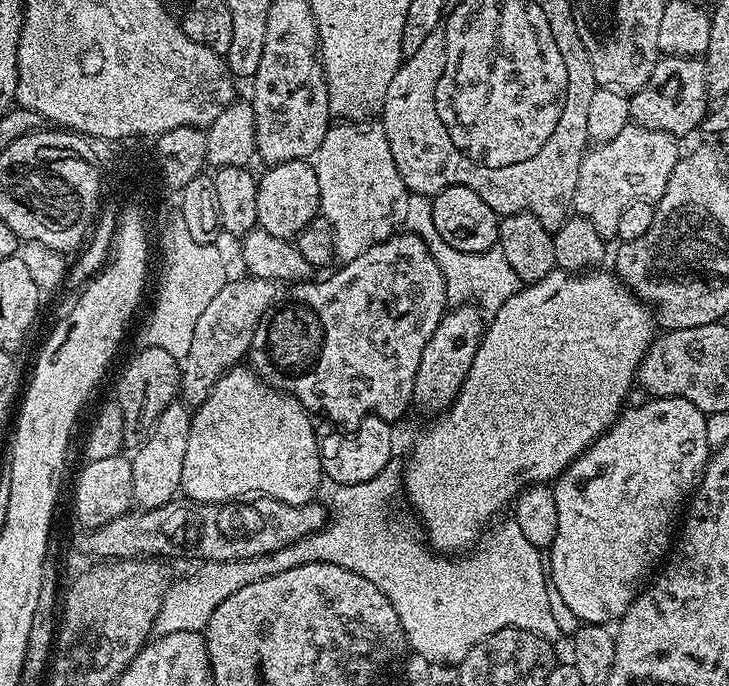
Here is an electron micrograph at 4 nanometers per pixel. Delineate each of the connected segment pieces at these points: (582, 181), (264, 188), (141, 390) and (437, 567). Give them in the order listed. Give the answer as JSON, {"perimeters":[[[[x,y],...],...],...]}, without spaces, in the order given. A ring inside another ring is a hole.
{"perimeters":[[[[629,122],[620,133],[614,134],[614,138],[610,138],[610,142],[589,147],[588,151],[584,153],[582,166],[578,170],[578,186],[574,186],[572,206],[575,215],[586,218],[590,222],[594,222],[594,230],[598,230],[598,234],[602,234],[606,238],[615,237],[622,210],[626,210],[626,206],[630,206],[630,202],[638,202],[639,200],[650,200],[655,202],[662,198],[662,194],[666,190],[666,182],[670,182],[670,174],[674,174],[674,166],[680,161],[682,155],[682,149],[676,144],[679,144],[677,137],[670,135],[668,132],[663,132],[662,130],[646,130],[640,124]]],[[[291,160],[273,164],[263,169],[264,177],[257,179],[258,225],[274,238],[292,240],[309,222],[320,215],[318,174],[308,160]]],[[[141,347],[140,353],[129,362],[116,384],[115,403],[122,410],[124,442],[135,450],[144,443],[144,437],[152,431],[158,414],[166,410],[177,399],[180,390],[180,361],[175,360],[166,350]]],[[[393,458],[378,475],[370,478],[370,482],[342,484],[331,490],[333,498],[336,499],[336,512],[334,508],[330,523],[320,531],[269,554],[266,564],[269,564],[271,574],[282,574],[282,570],[294,570],[294,566],[306,566],[310,562],[330,562],[334,566],[354,570],[354,574],[362,574],[366,582],[374,582],[374,586],[378,586],[378,590],[382,590],[382,594],[390,598],[394,611],[398,613],[398,622],[402,622],[404,627],[407,647],[415,655],[426,658],[433,666],[459,665],[460,661],[466,658],[468,651],[478,642],[482,642],[482,638],[503,628],[530,630],[530,634],[549,642],[561,639],[553,611],[550,610],[547,594],[550,589],[550,576],[546,571],[545,557],[541,549],[526,540],[514,519],[501,519],[495,527],[481,535],[471,551],[457,559],[461,559],[457,564],[451,564],[448,561],[451,559],[433,551],[406,525],[388,517],[388,503],[402,492],[402,464],[401,461],[399,464],[399,459]]]]}

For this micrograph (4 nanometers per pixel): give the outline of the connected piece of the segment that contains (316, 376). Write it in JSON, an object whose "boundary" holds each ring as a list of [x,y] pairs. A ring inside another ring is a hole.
{"boundary":[[[404,230],[399,234],[389,236],[387,240],[378,242],[374,248],[376,252],[384,252],[384,264],[368,264],[369,257],[362,255],[357,260],[341,263],[339,265],[341,268],[325,280],[313,279],[311,282],[293,283],[289,287],[292,289],[289,290],[288,297],[285,300],[283,297],[262,318],[250,349],[251,367],[264,383],[269,384],[271,388],[277,388],[279,392],[295,396],[300,405],[307,408],[309,413],[321,412],[326,419],[333,420],[336,424],[355,426],[367,416],[377,416],[389,422],[397,422],[396,420],[402,419],[407,414],[408,408],[413,407],[414,378],[418,374],[418,362],[422,362],[422,350],[426,350],[426,342],[430,342],[430,334],[438,330],[438,322],[444,317],[446,305],[449,303],[448,287],[442,278],[442,270],[438,270],[438,262],[434,262],[434,254],[430,254],[422,238],[418,238],[413,232]]]}

